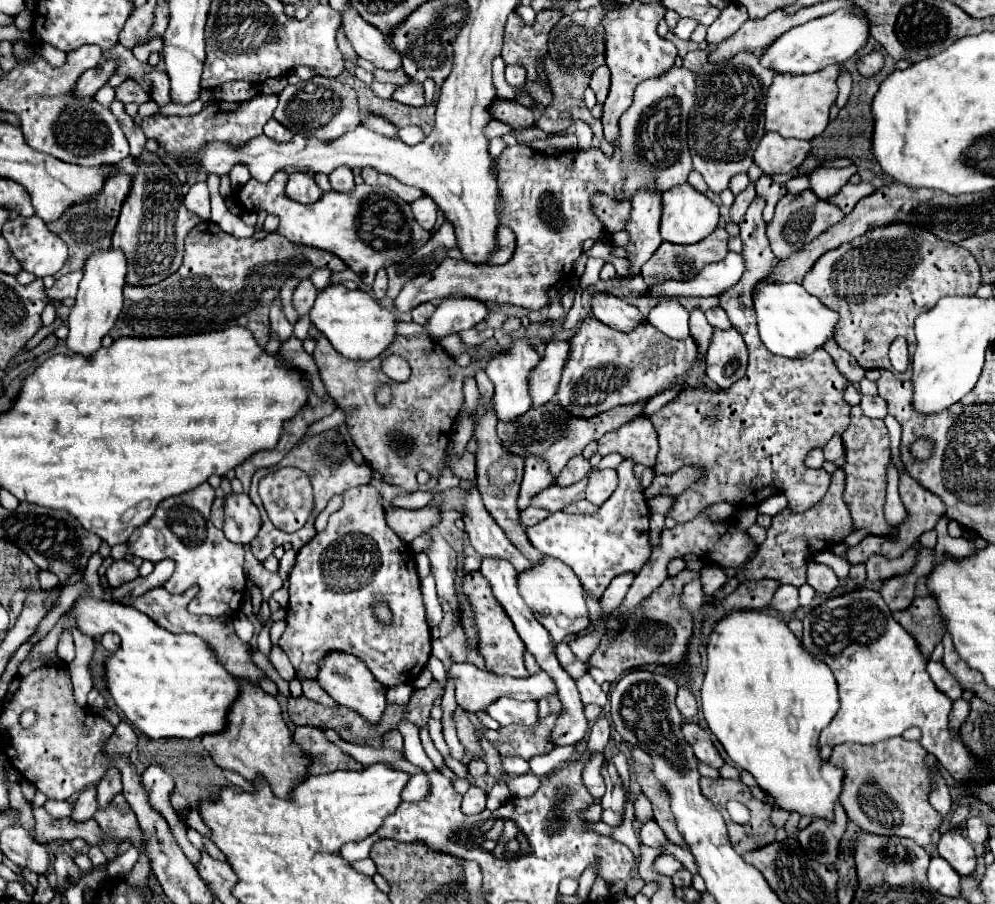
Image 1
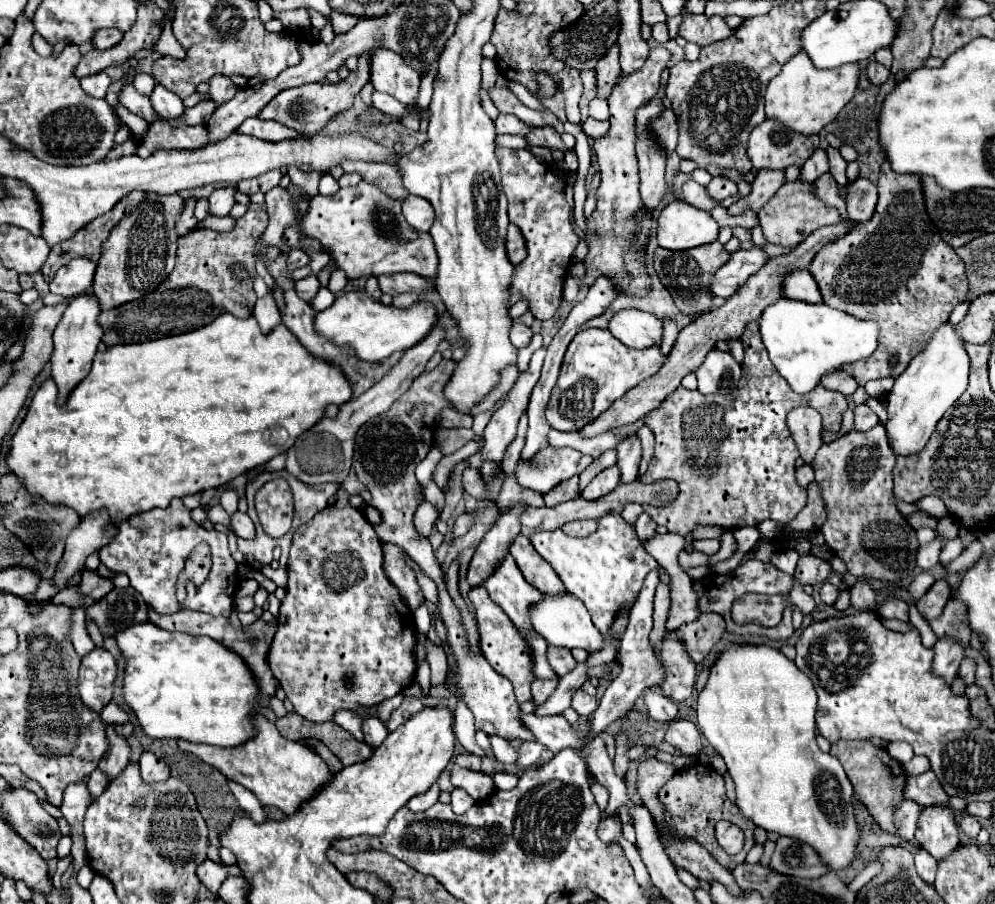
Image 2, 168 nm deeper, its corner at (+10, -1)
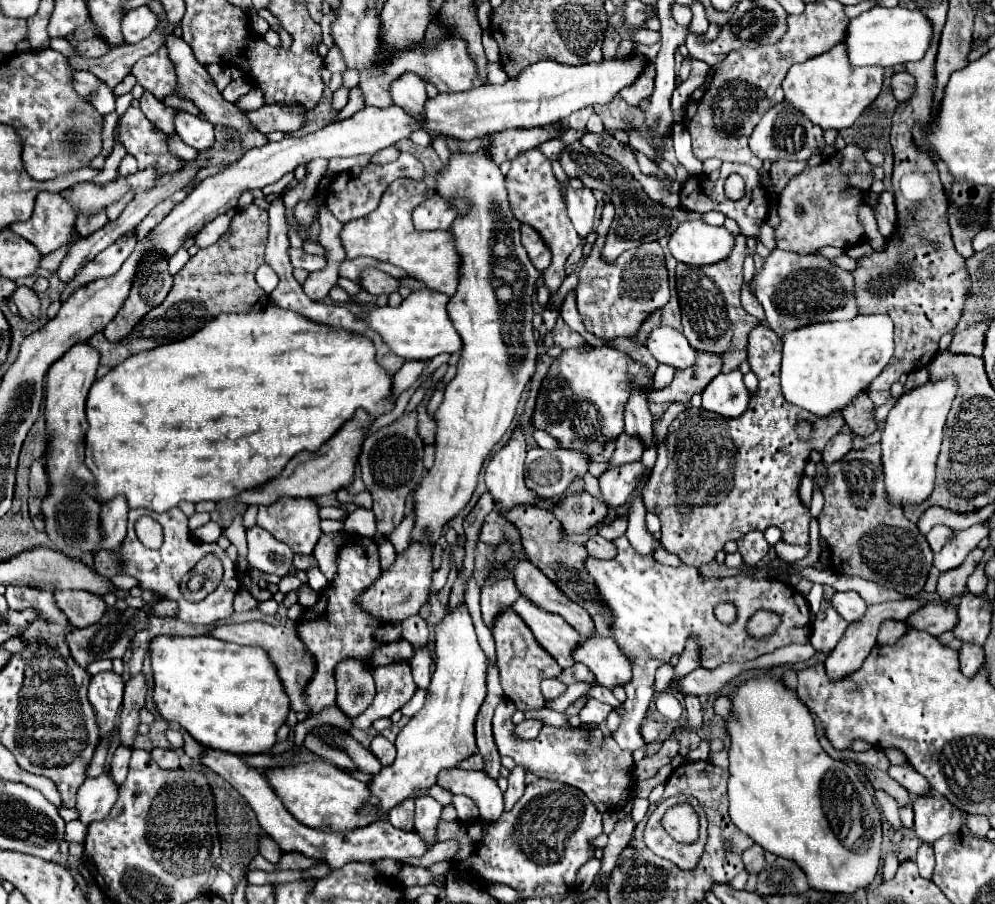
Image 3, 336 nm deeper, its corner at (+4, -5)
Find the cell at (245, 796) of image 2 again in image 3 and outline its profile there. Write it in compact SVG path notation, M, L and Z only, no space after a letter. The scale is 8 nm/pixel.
M263 837L261 839L261 851L259 851L269 863L277 863L281 857L281 849L277 847L277 843L271 837Z

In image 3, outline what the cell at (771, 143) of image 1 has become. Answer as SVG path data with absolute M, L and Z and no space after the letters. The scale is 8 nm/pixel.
M781 101L763 115L753 135L749 137L749 147L763 161L765 159L769 161L777 161L777 159L807 161L811 155L823 151L825 139L823 139L823 129L819 125L807 121L807 117L803 117L803 113L793 109L793 105L787 105L787 101Z

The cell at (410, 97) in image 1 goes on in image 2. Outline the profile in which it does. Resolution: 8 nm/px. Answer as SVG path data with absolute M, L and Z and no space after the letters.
M373 93L373 105L383 111L383 113L389 113L389 115L399 115L403 117L411 105L401 105L401 101L397 101L395 97L389 97L389 95L383 95L383 93Z

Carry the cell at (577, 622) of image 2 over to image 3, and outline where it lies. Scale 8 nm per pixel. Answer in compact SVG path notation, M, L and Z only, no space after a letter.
M597 635L593 639L585 639L585 643L577 647L575 661L587 665L593 671L597 685L605 689L627 685L627 677L631 677L631 663L623 653L619 653L615 641L601 639Z

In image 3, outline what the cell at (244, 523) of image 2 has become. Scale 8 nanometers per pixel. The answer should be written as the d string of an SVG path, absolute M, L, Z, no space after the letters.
M253 527L247 531L247 543L247 561L253 569L261 573L275 573L279 577L289 575L295 555L287 545L283 545L283 541L277 541L261 527Z

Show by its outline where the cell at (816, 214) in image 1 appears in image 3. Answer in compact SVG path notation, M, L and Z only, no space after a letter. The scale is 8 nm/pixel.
M853 143L837 151L833 157L825 159L819 167L805 167L799 175L795 175L787 183L787 187L779 195L781 223L775 229L777 247L783 251L795 251L795 253L817 253L821 247L827 247L827 245L839 247L839 249L849 249L857 245L863 237L863 225L857 217L857 209L865 201L865 195L869 193L867 183L873 183L873 167L865 159L865 149Z

